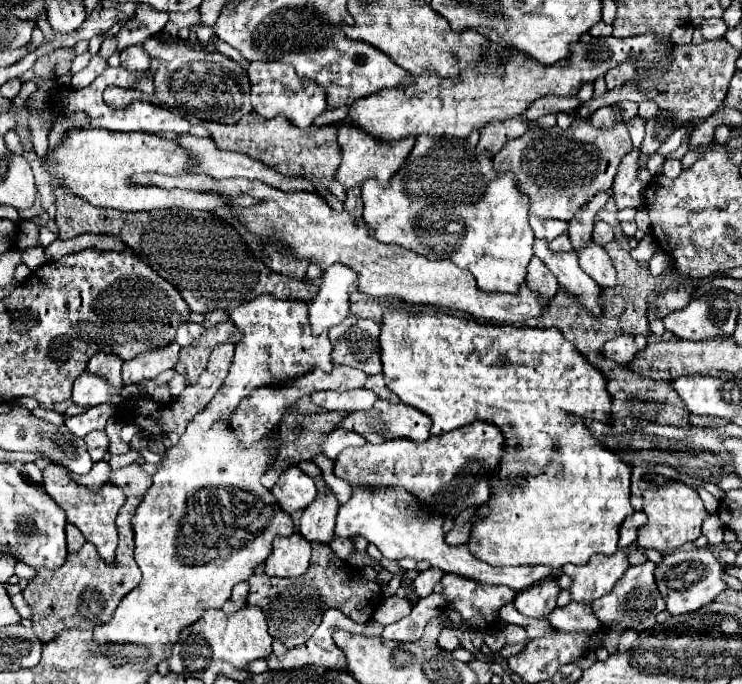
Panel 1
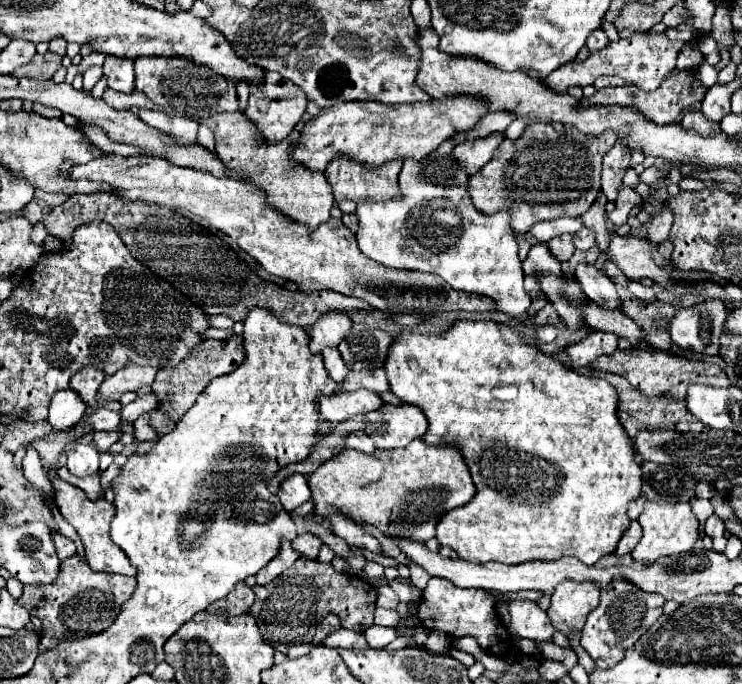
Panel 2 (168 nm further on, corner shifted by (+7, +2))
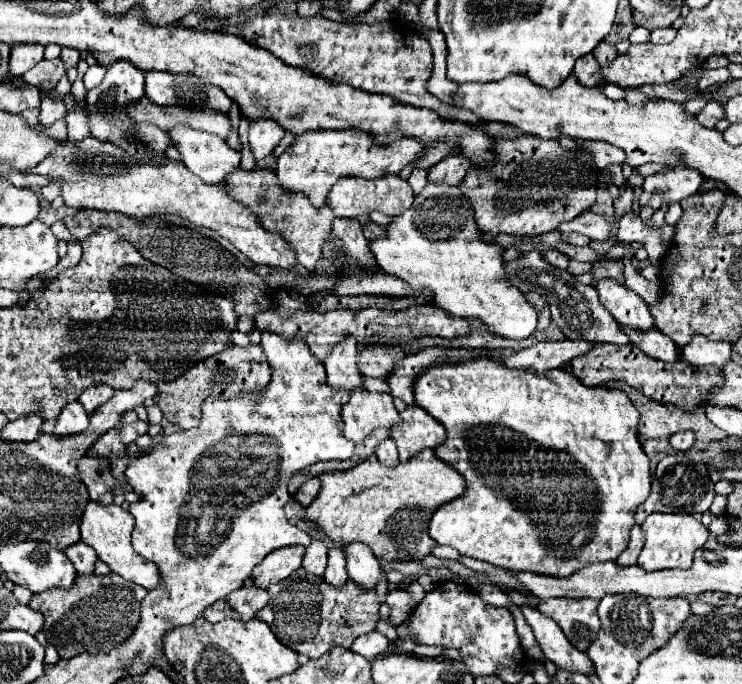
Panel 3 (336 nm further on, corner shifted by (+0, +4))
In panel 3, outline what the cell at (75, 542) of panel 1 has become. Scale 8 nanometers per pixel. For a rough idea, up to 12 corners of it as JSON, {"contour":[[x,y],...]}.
{"contour":[[83,541],[65,551],[79,575],[95,571],[97,553]]}

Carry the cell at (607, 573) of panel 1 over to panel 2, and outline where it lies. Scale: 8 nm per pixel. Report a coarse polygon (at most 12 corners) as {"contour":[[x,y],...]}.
{"contour":[[564,579],[546,611],[554,629],[582,629],[598,605],[594,581]]}

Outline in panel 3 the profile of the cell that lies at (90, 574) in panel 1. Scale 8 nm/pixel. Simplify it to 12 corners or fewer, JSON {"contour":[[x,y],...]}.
{"contour":[[115,573],[33,595],[63,659],[109,653],[141,619],[145,587]]}

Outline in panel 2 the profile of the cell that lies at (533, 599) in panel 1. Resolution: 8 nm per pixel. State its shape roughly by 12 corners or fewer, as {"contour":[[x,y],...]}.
{"contour":[[508,601],[512,635],[548,641],[554,627],[536,601]]}

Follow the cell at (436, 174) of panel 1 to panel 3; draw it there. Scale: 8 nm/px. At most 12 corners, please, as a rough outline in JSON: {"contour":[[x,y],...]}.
{"contour":[[427,183],[369,241],[379,267],[489,333],[537,313],[457,187]]}

